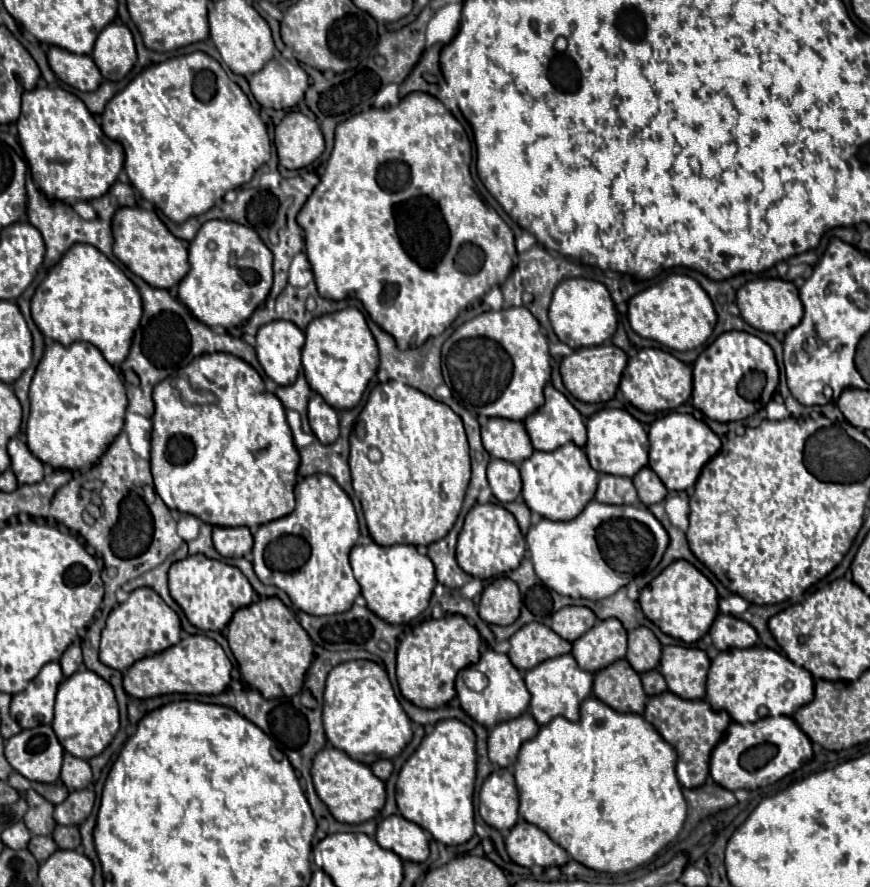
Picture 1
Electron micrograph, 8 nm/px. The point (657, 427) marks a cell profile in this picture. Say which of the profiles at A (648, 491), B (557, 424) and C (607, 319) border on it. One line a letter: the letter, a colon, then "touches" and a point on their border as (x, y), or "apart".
A: touches (659, 478)
B: apart
C: apart

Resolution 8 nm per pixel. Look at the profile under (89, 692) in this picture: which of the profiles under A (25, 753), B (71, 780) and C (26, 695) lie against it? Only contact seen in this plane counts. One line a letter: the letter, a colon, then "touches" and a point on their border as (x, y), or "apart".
A: touches (57, 737)
B: touches (75, 756)
C: touches (54, 700)

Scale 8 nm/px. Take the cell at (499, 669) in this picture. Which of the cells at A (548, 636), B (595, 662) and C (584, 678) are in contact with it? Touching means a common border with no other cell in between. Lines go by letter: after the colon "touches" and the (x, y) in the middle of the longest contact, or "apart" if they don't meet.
A: touches (513, 664)
B: apart
C: touches (527, 691)

